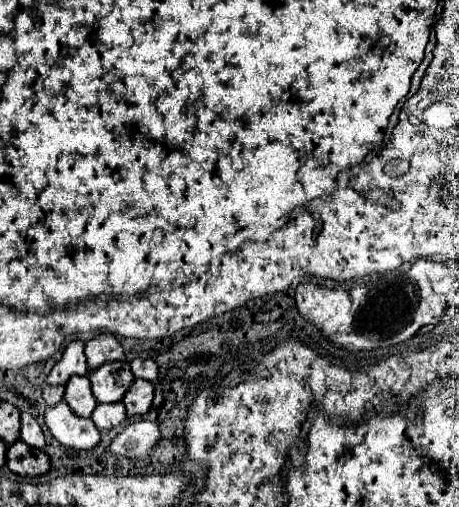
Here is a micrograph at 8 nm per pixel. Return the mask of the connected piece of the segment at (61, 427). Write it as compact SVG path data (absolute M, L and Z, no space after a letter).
M65 402L47 408L45 424L55 440L71 450L91 450L101 440L101 432L95 428L93 420L73 414Z

